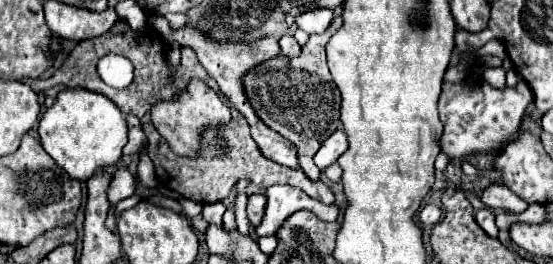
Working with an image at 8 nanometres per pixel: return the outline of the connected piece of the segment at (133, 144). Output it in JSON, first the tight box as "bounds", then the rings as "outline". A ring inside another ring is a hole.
{"bounds":[124,114,146,154],"outline":[[[134,114],[126,116],[126,124],[128,124],[128,142],[124,146],[124,154],[138,154],[138,150],[146,142],[142,124],[138,122],[138,118],[134,118]]]}

